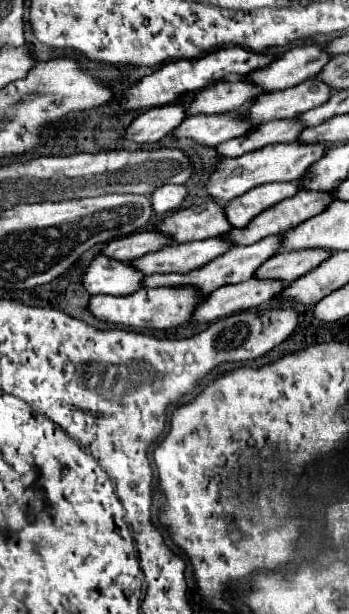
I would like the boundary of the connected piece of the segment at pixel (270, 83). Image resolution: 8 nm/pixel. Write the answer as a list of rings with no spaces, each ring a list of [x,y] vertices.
[[[326,44],[296,46],[286,50],[270,66],[250,72],[248,80],[262,86],[266,92],[284,90],[314,78],[314,74],[318,74],[318,70],[322,70],[328,60],[330,54],[326,54]]]

